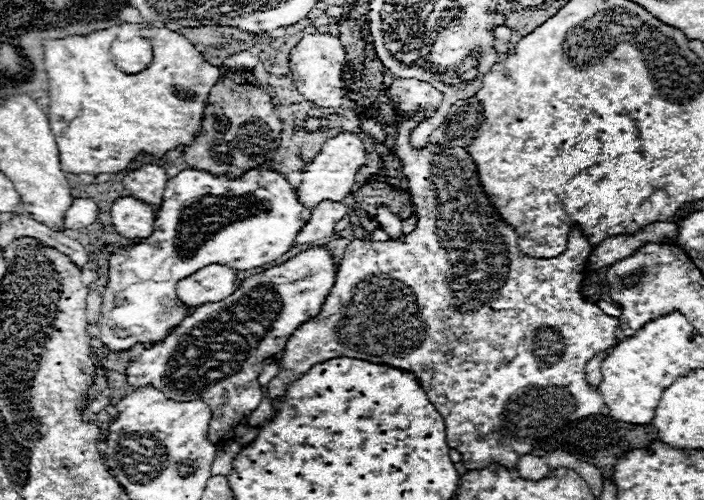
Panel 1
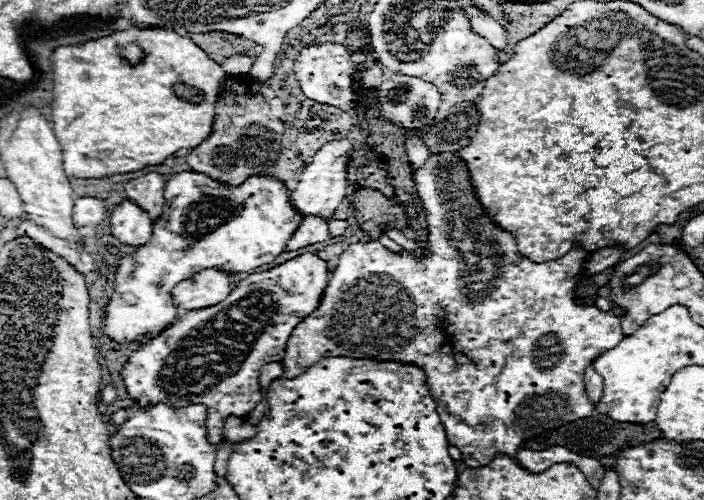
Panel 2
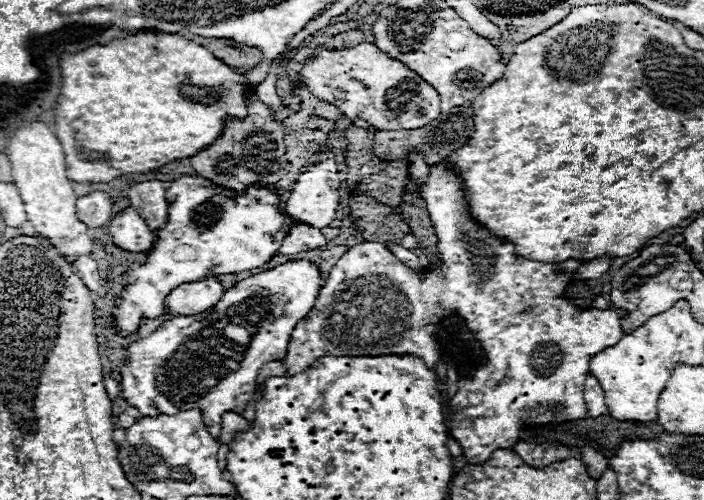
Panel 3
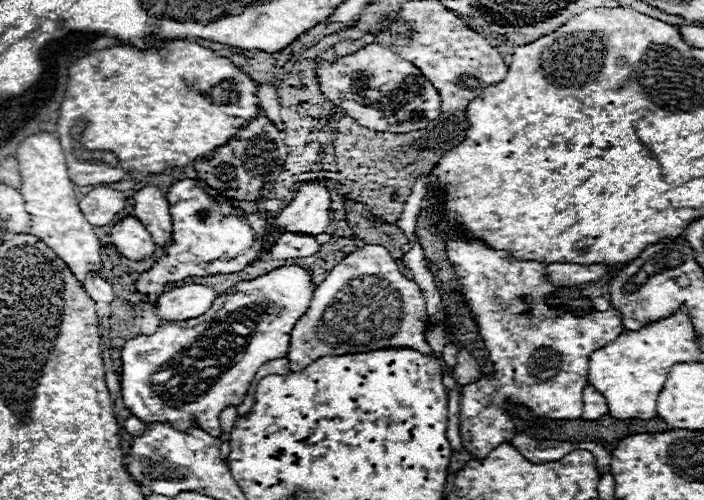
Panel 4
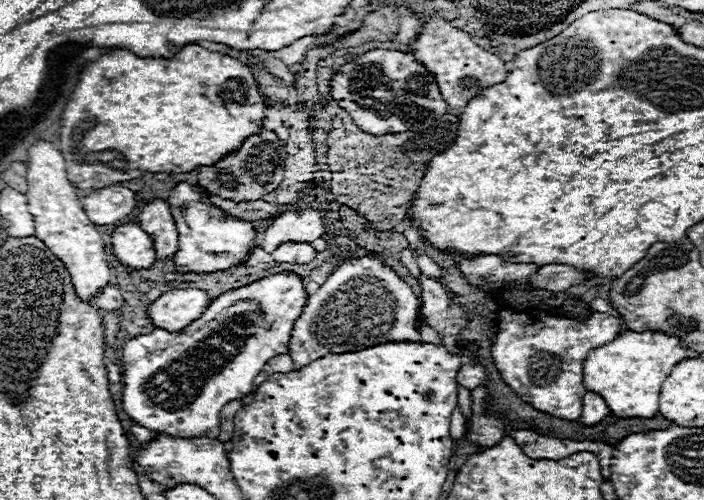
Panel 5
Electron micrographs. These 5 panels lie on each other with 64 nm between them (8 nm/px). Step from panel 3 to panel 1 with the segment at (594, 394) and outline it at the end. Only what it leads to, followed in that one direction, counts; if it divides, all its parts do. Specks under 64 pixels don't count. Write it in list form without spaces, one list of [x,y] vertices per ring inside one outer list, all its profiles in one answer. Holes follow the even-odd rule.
[[[604,350],[600,354],[596,354],[588,364],[586,364],[586,380],[592,384],[592,386],[600,386],[602,382],[602,372],[600,372],[600,364],[604,362],[604,358],[608,358],[610,350]]]

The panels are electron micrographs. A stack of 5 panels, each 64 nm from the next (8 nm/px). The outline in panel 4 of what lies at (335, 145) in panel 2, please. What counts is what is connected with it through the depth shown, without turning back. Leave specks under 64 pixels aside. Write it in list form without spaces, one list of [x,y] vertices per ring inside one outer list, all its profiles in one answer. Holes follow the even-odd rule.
[[[326,170],[318,172],[316,178],[310,178],[300,184],[296,196],[274,220],[284,232],[302,232],[302,234],[322,234],[330,226],[330,190],[326,188]]]

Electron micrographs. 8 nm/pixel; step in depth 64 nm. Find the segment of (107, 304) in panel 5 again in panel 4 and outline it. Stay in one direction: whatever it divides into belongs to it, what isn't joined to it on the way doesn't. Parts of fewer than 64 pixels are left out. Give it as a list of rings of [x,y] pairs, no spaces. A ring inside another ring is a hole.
[[[88,276],[84,280],[84,288],[86,288],[86,292],[90,294],[90,298],[94,302],[106,302],[106,304],[110,304],[116,298],[112,286],[106,280],[102,280],[100,276]]]

